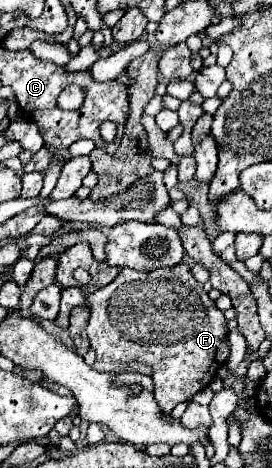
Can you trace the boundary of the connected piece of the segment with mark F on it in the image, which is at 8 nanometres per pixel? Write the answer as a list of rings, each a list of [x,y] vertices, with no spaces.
[[[179,263],[175,267],[163,267],[163,269],[153,269],[153,271],[135,271],[135,269],[121,269],[121,273],[117,275],[117,279],[93,293],[85,293],[87,297],[87,303],[89,303],[89,309],[91,309],[91,319],[89,319],[89,325],[87,325],[87,335],[89,335],[89,341],[91,341],[91,347],[93,351],[97,353],[97,361],[93,365],[93,369],[97,371],[115,371],[115,373],[131,373],[131,365],[133,363],[145,363],[151,367],[151,379],[153,379],[153,393],[155,393],[155,401],[159,403],[161,407],[161,413],[171,413],[173,407],[181,401],[187,401],[191,399],[197,391],[205,389],[217,375],[217,369],[227,361],[227,355],[229,355],[229,343],[227,343],[227,329],[225,329],[225,315],[223,311],[217,309],[215,301],[209,299],[209,295],[205,293],[203,285],[199,281],[195,281],[193,273],[191,273],[191,267],[185,265],[185,263]]]

